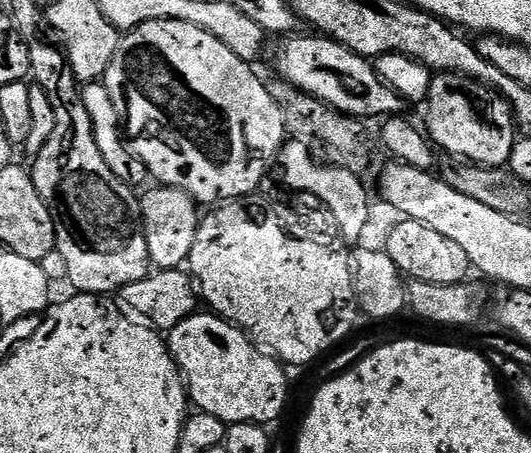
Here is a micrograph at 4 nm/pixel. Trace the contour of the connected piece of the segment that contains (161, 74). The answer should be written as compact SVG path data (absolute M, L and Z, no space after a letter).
M151 20L142 26L136 26L131 32L126 33L123 38L124 45L130 46L133 51L129 54L129 83L125 86L125 102L129 105L129 130L127 132L133 136L131 138L131 150L149 168L150 172L158 178L161 186L173 186L177 190L186 190L193 197L193 201L205 208L213 208L218 204L224 204L234 200L247 198L258 193L261 181L265 178L265 173L276 163L277 156L281 152L281 147L287 141L287 127L285 124L285 114L279 108L279 104L267 92L262 75L257 75L253 71L254 67L243 61L227 44L223 44L211 32L199 28L195 24L187 24L183 20Z

